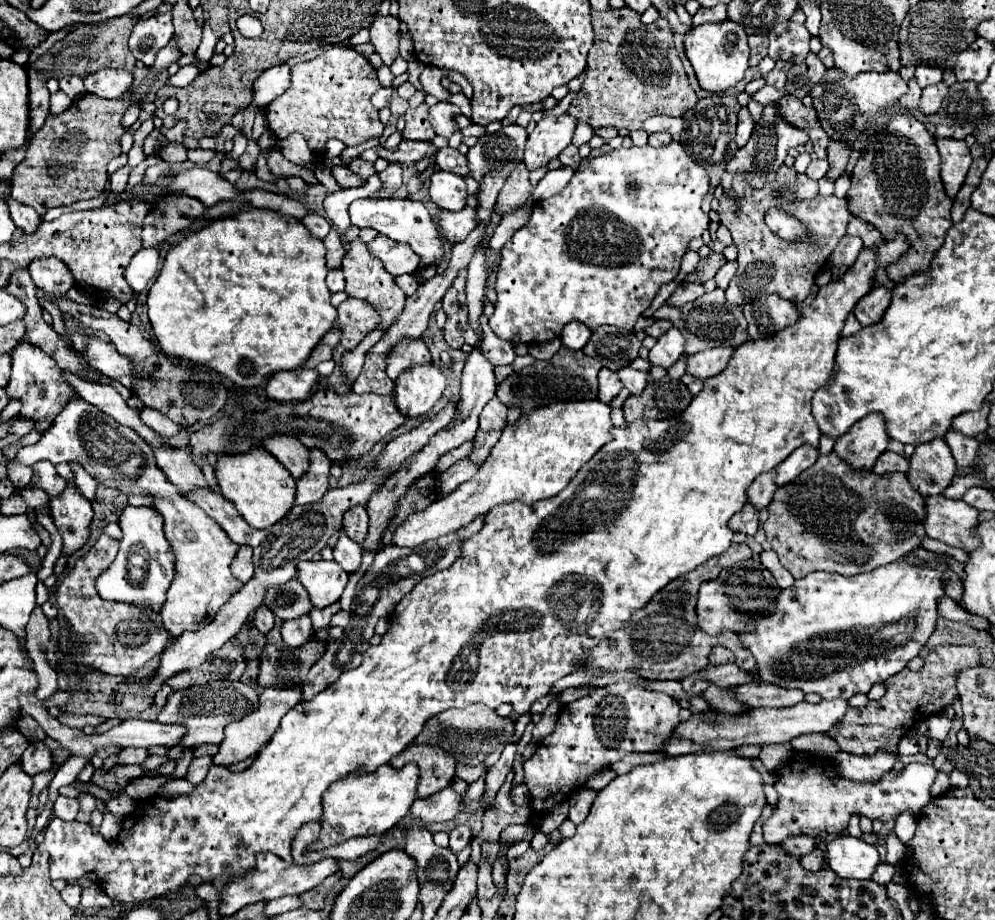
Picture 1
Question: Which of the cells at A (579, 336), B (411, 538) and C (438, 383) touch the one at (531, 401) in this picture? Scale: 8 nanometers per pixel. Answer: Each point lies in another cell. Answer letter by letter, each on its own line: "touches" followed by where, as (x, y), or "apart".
A: touches (571, 348)
B: touches (558, 402)
C: apart

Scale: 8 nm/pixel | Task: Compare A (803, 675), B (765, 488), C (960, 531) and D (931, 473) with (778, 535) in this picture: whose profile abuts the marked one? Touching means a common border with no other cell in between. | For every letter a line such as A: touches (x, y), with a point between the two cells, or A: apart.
A: touches (856, 574)
B: touches (773, 496)
C: touches (924, 517)
D: touches (913, 487)

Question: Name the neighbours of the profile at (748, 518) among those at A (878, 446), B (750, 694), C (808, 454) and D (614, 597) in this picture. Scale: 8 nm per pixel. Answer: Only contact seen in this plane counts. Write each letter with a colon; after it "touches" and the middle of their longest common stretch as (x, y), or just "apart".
A: apart
B: apart
C: apart
D: touches (733, 515)

